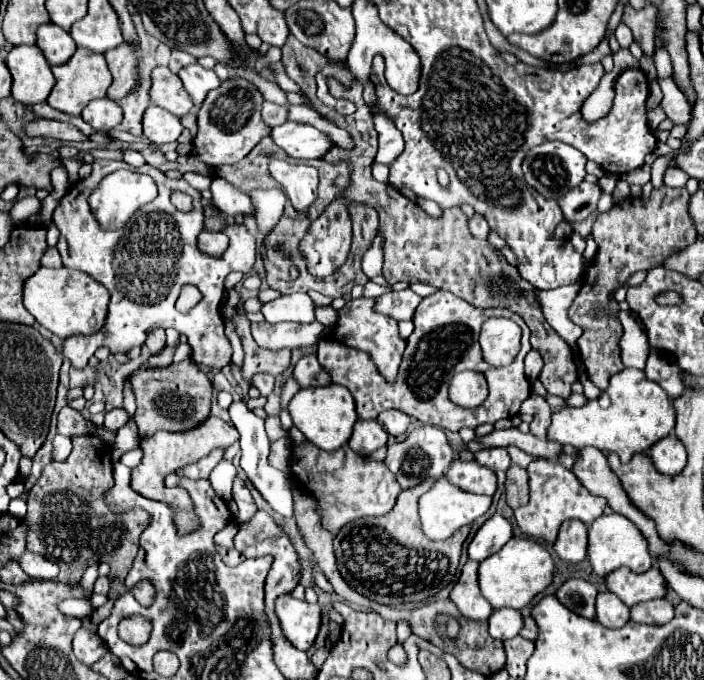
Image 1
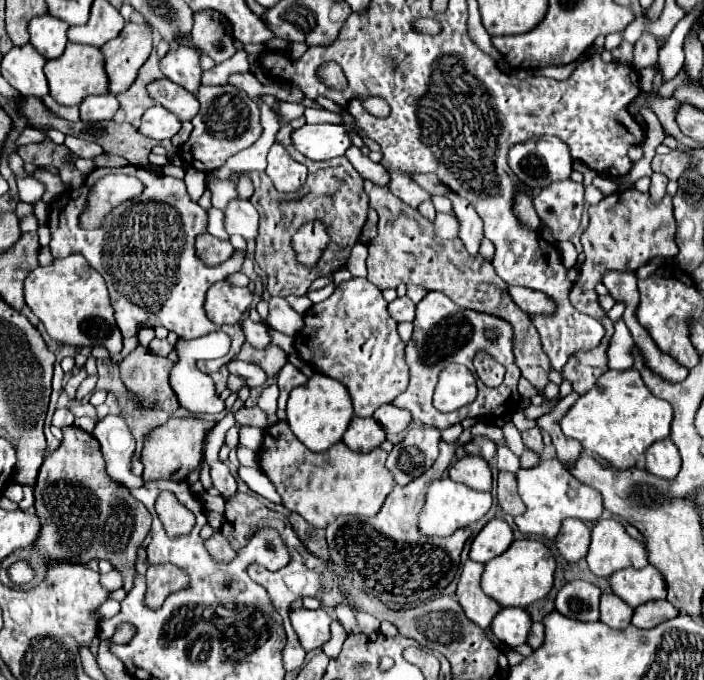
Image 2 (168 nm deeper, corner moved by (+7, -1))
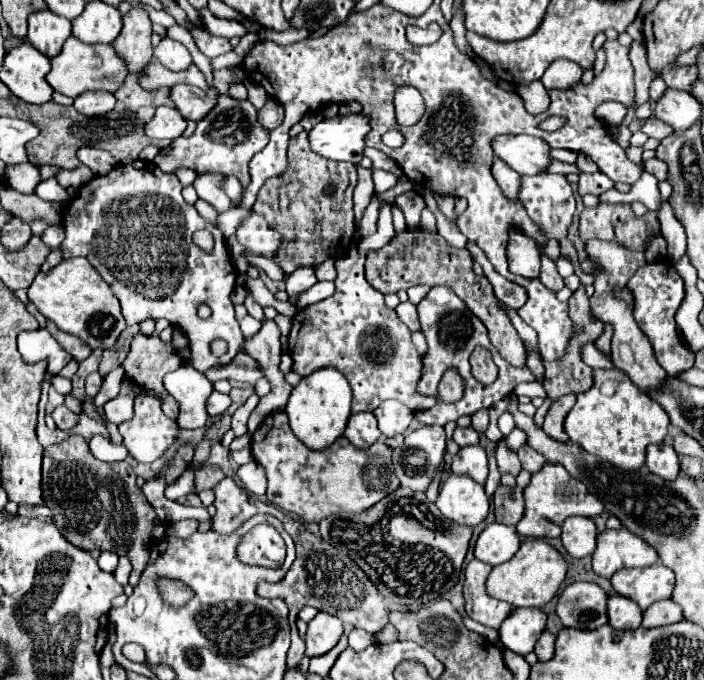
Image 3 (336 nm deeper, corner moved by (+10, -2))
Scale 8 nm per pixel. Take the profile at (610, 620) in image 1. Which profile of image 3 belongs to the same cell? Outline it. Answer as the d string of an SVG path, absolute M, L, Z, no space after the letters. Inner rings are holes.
M618 594L608 598L608 624L616 630L638 628L642 622L642 610L628 598Z

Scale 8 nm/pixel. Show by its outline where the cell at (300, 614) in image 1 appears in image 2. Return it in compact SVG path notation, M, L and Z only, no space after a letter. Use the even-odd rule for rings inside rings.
M327 609L291 611L293 629L297 631L305 651L321 649L331 639L331 631L329 631L331 621L333 621L333 617L327 613Z

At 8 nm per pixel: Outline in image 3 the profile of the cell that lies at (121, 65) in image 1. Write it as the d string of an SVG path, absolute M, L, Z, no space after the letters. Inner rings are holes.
M132 8L124 16L124 28L120 36L112 42L114 52L118 52L118 58L126 62L126 68L130 74L142 72L146 64L152 58L152 22L146 12L140 8Z

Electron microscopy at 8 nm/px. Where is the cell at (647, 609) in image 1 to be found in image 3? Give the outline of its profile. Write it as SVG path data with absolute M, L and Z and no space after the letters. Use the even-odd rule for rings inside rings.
M660 600L654 602L650 608L642 614L642 626L644 628L656 628L656 626L668 626L682 620L682 608L672 600Z

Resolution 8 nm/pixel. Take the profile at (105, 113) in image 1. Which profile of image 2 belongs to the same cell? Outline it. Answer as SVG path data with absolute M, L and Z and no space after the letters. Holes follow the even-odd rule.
M111 93L89 95L83 99L79 109L81 109L81 119L85 121L105 121L105 119L113 119L113 115L119 109L119 101Z

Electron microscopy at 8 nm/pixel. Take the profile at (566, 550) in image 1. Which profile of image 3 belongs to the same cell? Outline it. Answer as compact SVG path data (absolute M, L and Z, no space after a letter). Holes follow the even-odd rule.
M570 516L562 524L562 544L574 558L584 558L596 548L596 526L590 518Z

